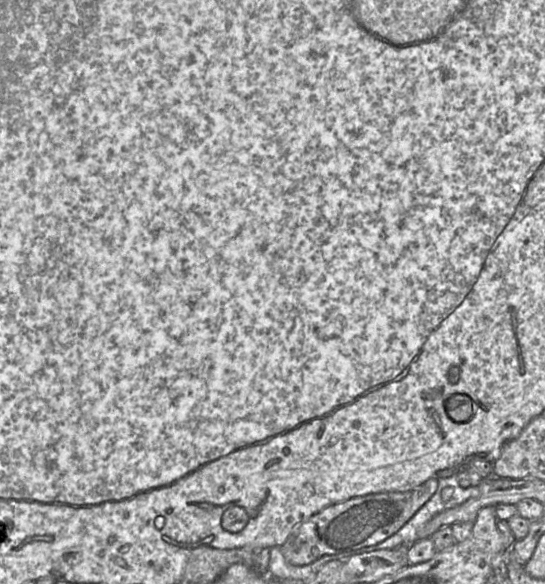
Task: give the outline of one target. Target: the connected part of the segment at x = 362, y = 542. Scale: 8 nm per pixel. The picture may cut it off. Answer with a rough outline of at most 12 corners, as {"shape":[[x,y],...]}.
{"shape":[[437,488],[358,496],[299,525],[279,549],[304,566],[377,545]]}

